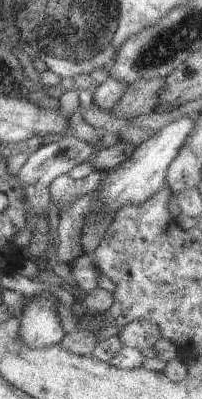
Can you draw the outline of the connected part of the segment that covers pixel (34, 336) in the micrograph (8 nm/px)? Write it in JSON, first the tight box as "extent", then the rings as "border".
{"extent":[20,291,67,349],"border":[[[43,291],[22,308],[20,338],[34,349],[59,345],[67,332],[57,310],[58,299]]]}

